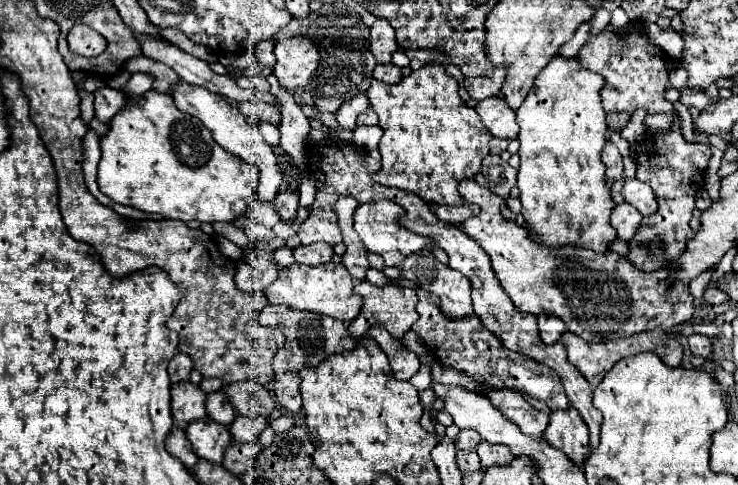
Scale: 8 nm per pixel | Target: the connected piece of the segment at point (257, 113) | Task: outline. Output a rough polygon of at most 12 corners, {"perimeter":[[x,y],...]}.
{"perimeter":[[261,99],[239,105],[239,113],[263,123],[281,123],[277,105]]}

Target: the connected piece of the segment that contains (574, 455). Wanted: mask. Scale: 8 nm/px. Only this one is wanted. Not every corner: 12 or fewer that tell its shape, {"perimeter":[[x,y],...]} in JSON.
{"perimeter":[[577,409],[553,411],[543,435],[577,467],[589,431]]}

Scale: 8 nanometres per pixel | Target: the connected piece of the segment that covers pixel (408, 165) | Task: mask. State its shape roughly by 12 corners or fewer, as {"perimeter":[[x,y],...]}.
{"perimeter":[[427,63],[371,81],[373,179],[457,207],[491,135]]}

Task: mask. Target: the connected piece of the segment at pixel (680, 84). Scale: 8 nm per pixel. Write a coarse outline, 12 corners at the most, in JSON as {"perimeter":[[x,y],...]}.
{"perimeter":[[681,66],[671,69],[671,85],[680,90],[685,87],[688,74]]}

